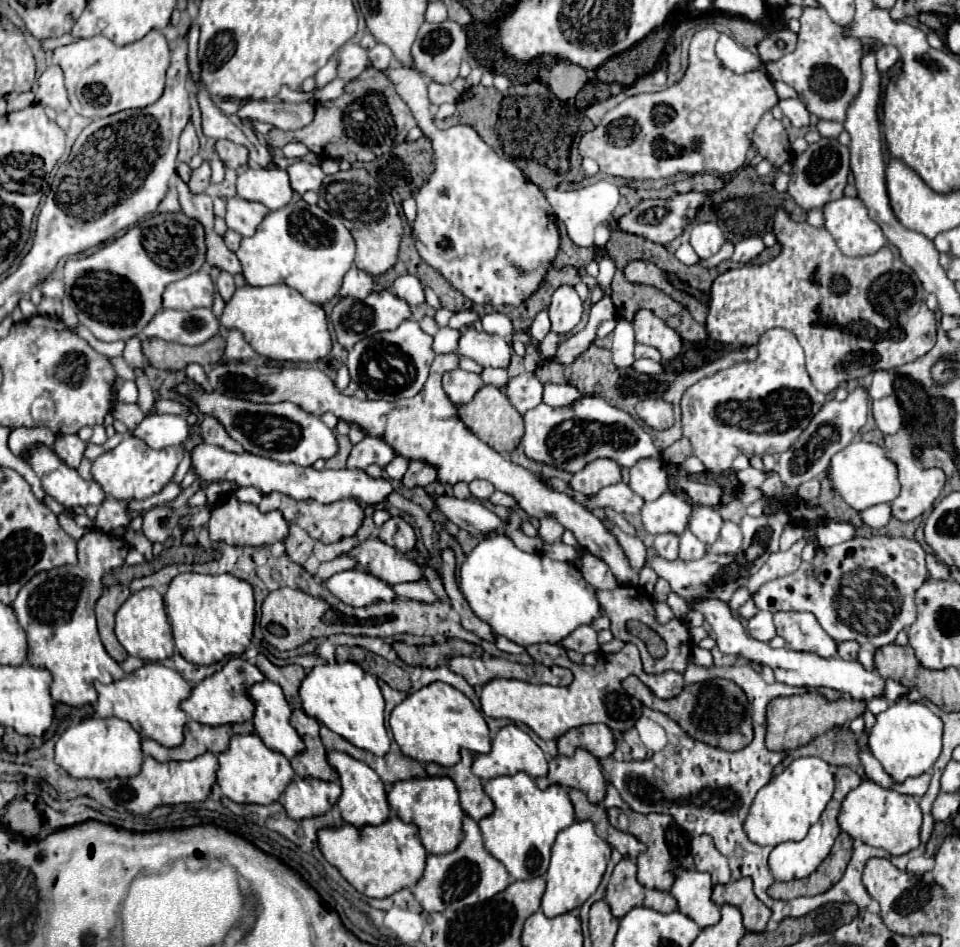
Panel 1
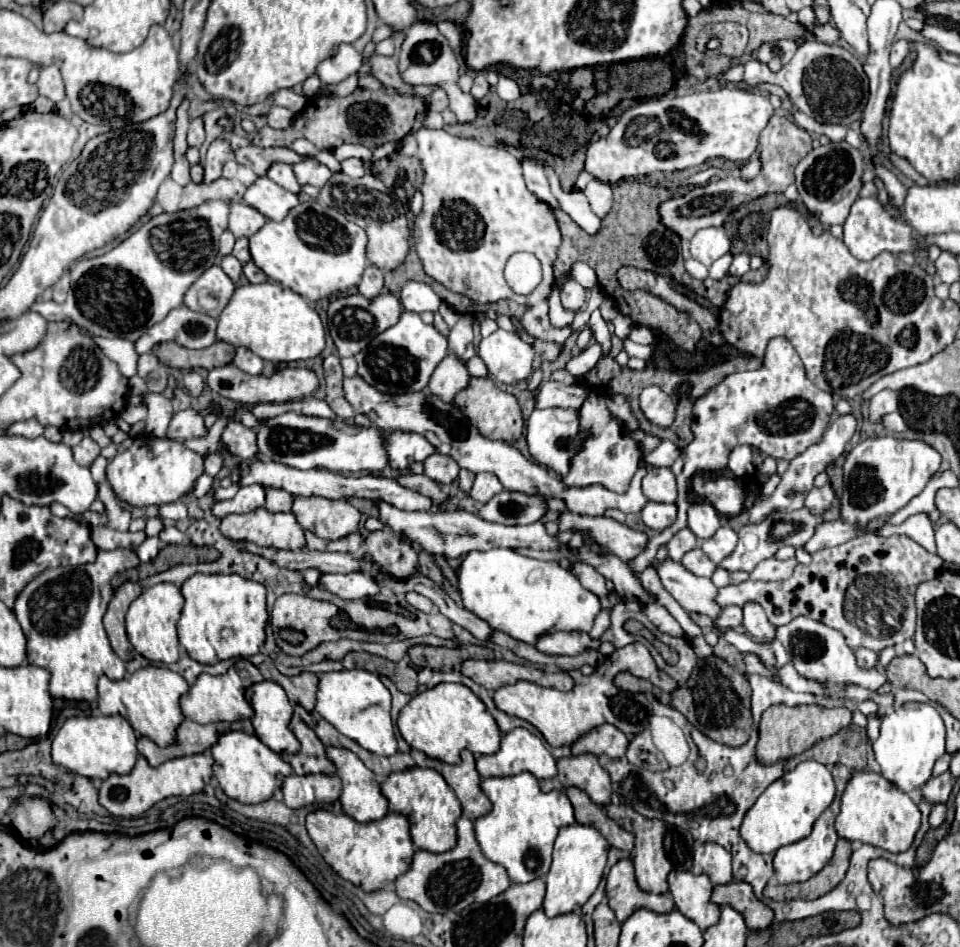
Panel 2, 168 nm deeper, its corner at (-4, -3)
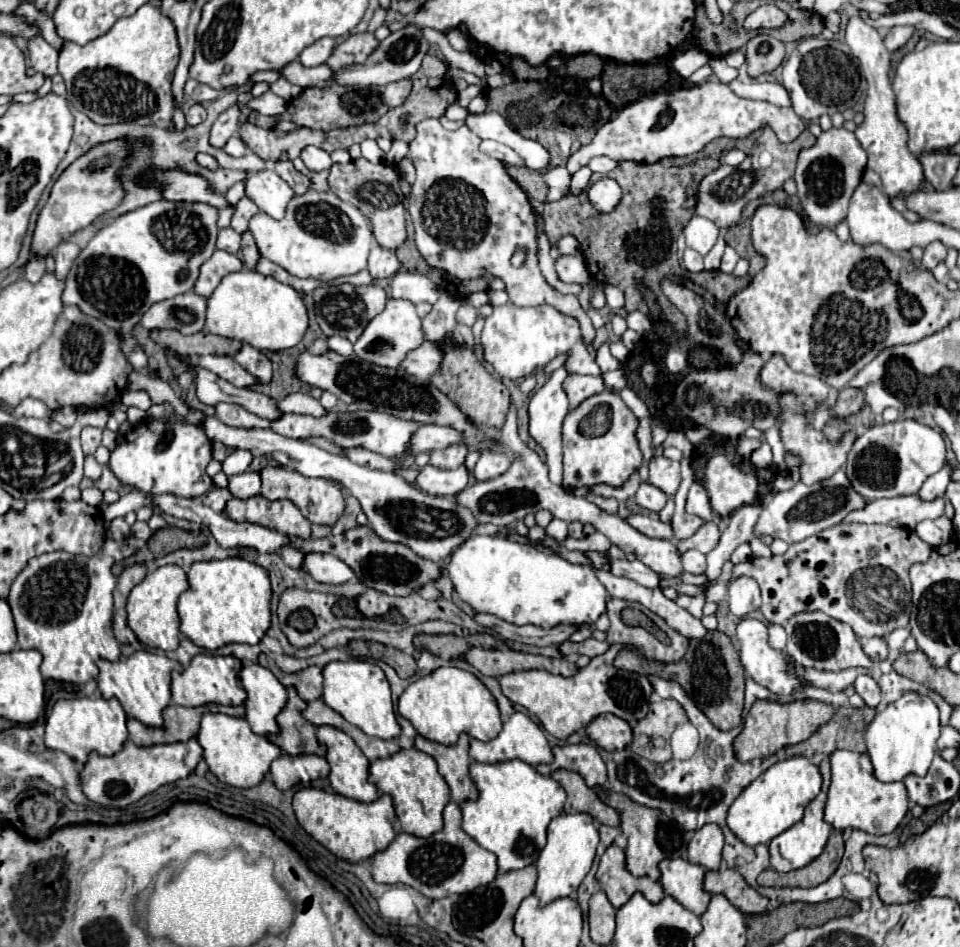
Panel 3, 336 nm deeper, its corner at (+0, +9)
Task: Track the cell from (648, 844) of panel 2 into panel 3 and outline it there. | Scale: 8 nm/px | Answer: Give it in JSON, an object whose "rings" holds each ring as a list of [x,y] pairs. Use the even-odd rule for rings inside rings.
{"rings":[[[611,794],[609,806],[621,814],[621,830],[629,838],[627,844],[627,870],[633,876],[649,876],[651,880],[659,880],[659,862],[665,858],[659,844],[657,844],[657,824],[659,824],[659,810],[651,810],[647,806],[639,806],[637,802],[629,800],[625,794]]]}

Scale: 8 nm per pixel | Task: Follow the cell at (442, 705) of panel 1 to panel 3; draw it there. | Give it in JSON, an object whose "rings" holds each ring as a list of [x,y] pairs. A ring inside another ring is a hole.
{"rings":[[[437,668],[409,684],[399,696],[397,712],[413,724],[419,736],[445,746],[455,744],[461,732],[483,742],[493,740],[501,732],[501,718],[495,698],[477,676],[459,668]]]}

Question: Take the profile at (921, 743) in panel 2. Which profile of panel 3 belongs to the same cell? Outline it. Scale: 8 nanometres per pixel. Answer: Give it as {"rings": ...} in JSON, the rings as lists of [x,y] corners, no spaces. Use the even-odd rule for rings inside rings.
{"rings":[[[905,692],[899,700],[879,710],[865,732],[867,754],[873,762],[875,776],[881,782],[897,782],[903,780],[907,774],[927,774],[929,764],[937,752],[939,732],[939,708],[935,706],[935,702],[929,696]]]}

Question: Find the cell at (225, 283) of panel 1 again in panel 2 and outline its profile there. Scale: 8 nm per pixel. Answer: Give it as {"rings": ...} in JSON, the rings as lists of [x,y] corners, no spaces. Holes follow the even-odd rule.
{"rings":[[[233,254],[221,258],[221,268],[225,270],[227,276],[231,276],[231,278],[235,278],[235,282],[239,282],[239,276],[241,276],[241,268],[243,266],[241,266],[241,262]]]}

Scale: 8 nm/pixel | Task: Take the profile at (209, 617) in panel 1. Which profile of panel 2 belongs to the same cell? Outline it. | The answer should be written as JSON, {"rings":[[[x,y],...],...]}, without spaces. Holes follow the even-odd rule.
{"rings":[[[195,574],[181,586],[185,606],[177,622],[179,644],[203,664],[217,664],[227,658],[249,658],[265,642],[267,604],[265,586],[239,574]]]}

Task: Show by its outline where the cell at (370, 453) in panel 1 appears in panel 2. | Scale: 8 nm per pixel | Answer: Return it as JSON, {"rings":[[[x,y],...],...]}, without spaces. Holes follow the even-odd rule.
{"rings":[[[395,431],[387,434],[385,438],[387,438],[389,464],[395,470],[407,470],[413,462],[425,462],[425,458],[437,452],[435,446],[421,434]]]}

